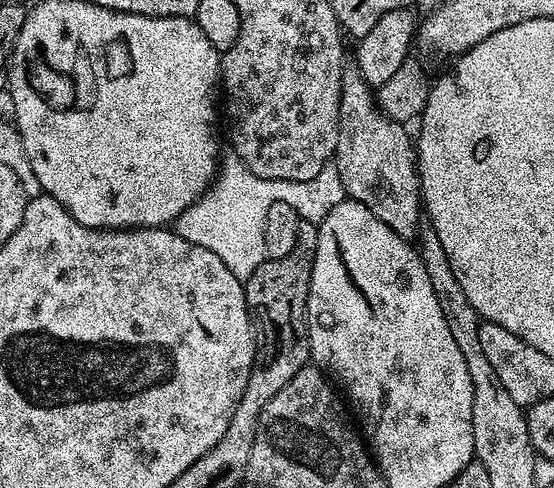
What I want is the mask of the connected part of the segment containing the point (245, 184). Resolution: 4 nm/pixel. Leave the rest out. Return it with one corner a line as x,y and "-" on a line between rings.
228,152
219,163
212,185
181,212
175,220
174,229
182,240
190,240
190,244
198,244
198,248
214,252
214,256
218,256
218,260
222,260
236,278
247,280
254,276
254,268
266,261
264,233
270,204
290,204
300,219
319,224
345,198
342,176
338,176
335,164
324,166
314,180
266,180
262,176
254,176
254,172
246,168
235,152

